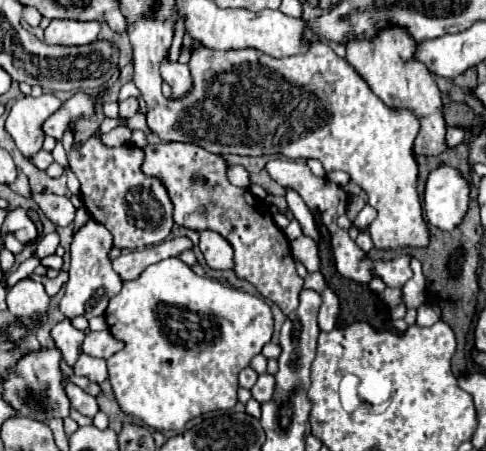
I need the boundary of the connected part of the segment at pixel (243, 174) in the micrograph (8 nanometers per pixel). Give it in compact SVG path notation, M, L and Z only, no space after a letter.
M231 166L229 168L229 172L227 172L227 178L229 178L229 182L231 184L235 184L235 186L247 186L249 188L249 172L243 168L243 166Z

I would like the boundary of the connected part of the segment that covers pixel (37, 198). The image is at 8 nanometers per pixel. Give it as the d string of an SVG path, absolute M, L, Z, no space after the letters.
M31 193L32 199L41 208L41 212L55 226L69 226L75 220L75 206L67 196L57 196L49 193Z

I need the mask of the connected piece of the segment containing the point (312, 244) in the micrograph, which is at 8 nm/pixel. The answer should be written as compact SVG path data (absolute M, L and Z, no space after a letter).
M301 236L295 242L291 242L291 252L295 258L299 258L307 272L317 272L319 270L319 256L317 256L317 242L313 238Z

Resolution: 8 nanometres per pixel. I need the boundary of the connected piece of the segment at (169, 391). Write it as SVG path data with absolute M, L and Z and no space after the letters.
M165 258L157 264L151 264L137 280L131 280L131 282L123 282L123 288L121 292L109 300L109 308L105 312L105 318L107 318L107 324L109 324L109 330L115 338L123 340L125 342L125 348L121 352L117 352L115 356L111 356L107 360L107 366L109 366L109 380L111 380L111 386L113 386L113 392L115 392L115 398L119 402L119 408L125 412L125 414L131 414L131 416L137 416L141 418L147 426L159 430L159 432L165 432L165 430L181 430L191 418L197 418L205 412L213 412L213 410L227 410L227 408L233 408L237 404L237 374L249 366L251 358L255 354L261 352L261 348L271 340L271 334L273 334L273 314L271 314L271 308L257 296L251 296L247 292L241 292L241 290L235 290L235 288L229 288L225 284L219 284L215 280L209 280L209 278L203 278L203 276L197 276L191 266L187 266L185 262L181 262L179 258Z

